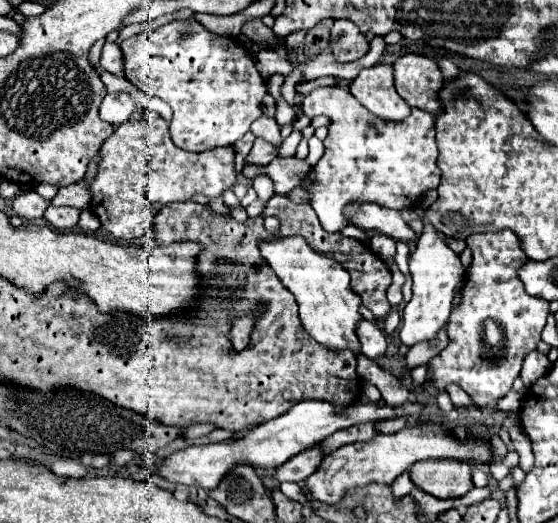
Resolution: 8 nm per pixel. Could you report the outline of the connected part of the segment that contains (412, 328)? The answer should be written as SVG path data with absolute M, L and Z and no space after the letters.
M424 221L424 231L418 237L418 245L410 257L410 273L414 277L412 287L412 299L406 303L402 313L402 327L400 327L400 341L406 347L414 347L416 343L430 341L438 335L442 327L446 327L450 311L452 311L452 299L454 289L464 277L464 265L460 257L444 245L444 241L438 237L438 233L432 229L428 221Z

